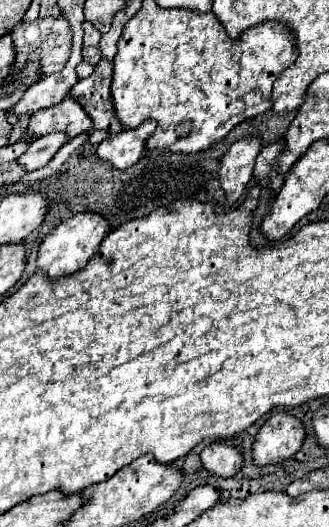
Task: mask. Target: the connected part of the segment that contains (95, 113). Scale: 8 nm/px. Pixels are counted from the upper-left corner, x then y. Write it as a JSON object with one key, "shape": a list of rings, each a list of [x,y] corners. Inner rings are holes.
{"shape":[[[100,59],[94,73],[72,87],[70,97],[74,97],[76,101],[80,101],[80,105],[84,105],[84,111],[94,121],[94,129],[120,133],[124,127],[120,125],[120,121],[116,121],[116,115],[112,109],[110,83],[112,83],[112,63],[106,59]]]}

